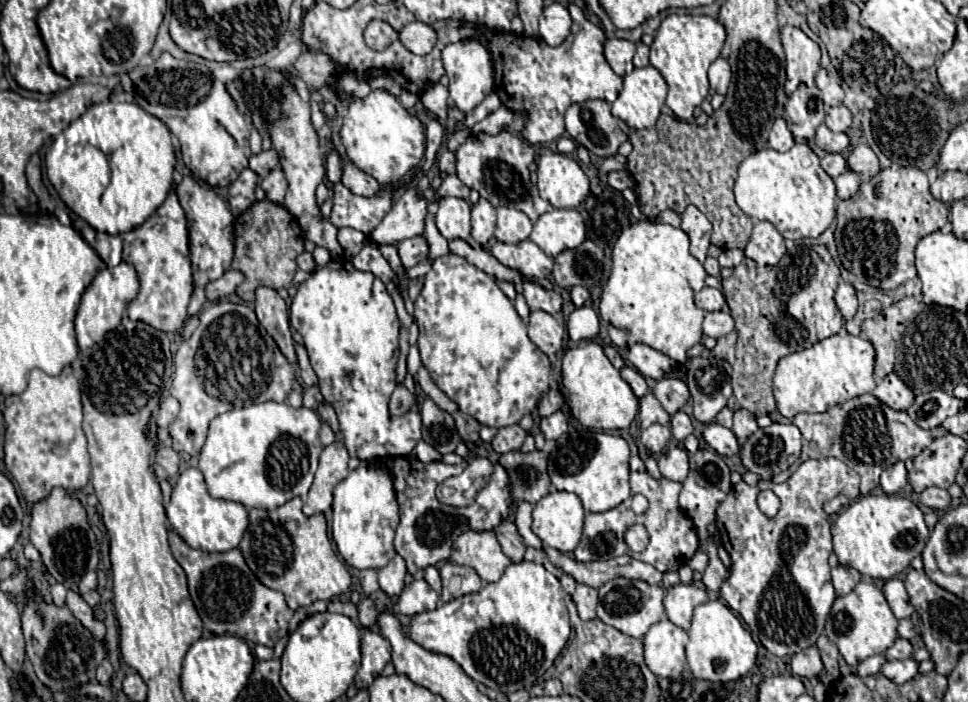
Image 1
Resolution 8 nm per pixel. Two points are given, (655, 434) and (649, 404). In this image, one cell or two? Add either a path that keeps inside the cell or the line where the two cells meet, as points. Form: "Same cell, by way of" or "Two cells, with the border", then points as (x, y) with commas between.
Two cells, with the border (639, 429), (646, 429), (646, 427), (650, 427), (650, 425), (656, 423), (670, 427)

